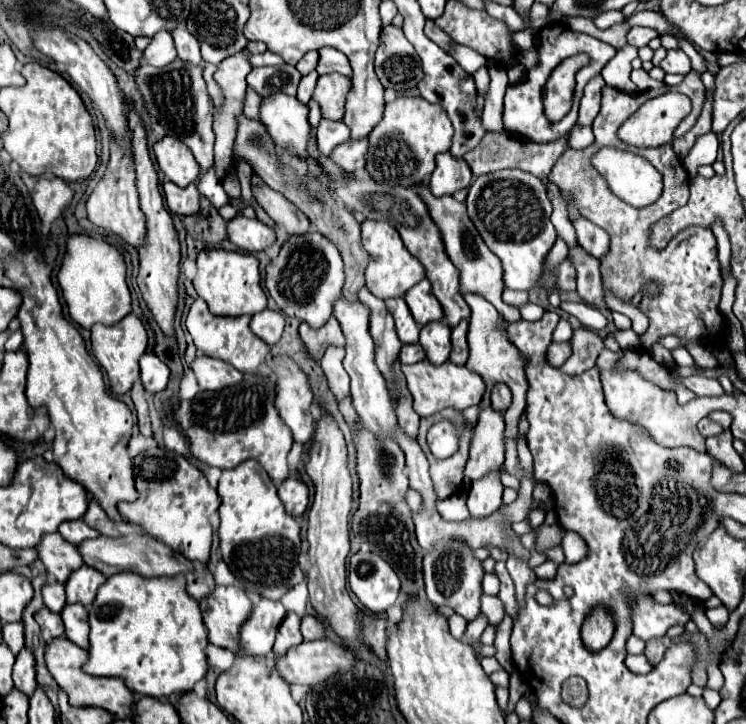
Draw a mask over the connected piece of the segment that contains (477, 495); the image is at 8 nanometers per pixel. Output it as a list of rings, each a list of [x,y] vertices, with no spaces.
[[[499,472],[487,474],[481,480],[475,480],[467,498],[467,508],[471,516],[473,518],[491,516],[503,504],[501,494],[503,494],[503,484],[499,480]]]

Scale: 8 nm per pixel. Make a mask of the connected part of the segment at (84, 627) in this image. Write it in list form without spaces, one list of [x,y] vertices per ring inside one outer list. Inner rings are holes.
[[[65,604],[63,612],[61,612],[61,618],[63,618],[63,624],[65,624],[65,636],[81,646],[81,648],[87,648],[89,646],[89,624],[87,624],[87,610],[85,606],[79,606],[79,604]]]

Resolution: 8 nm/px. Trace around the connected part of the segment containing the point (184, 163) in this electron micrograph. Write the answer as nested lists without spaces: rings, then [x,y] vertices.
[[[165,136],[153,146],[155,158],[163,174],[177,186],[187,186],[197,180],[199,164],[195,162],[191,150],[177,138]]]

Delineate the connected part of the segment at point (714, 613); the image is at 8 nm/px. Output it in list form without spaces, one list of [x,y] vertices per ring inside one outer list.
[[[719,606],[719,608],[713,608],[713,610],[707,610],[707,618],[711,624],[715,626],[725,626],[727,620],[729,620],[729,610],[725,606]]]

